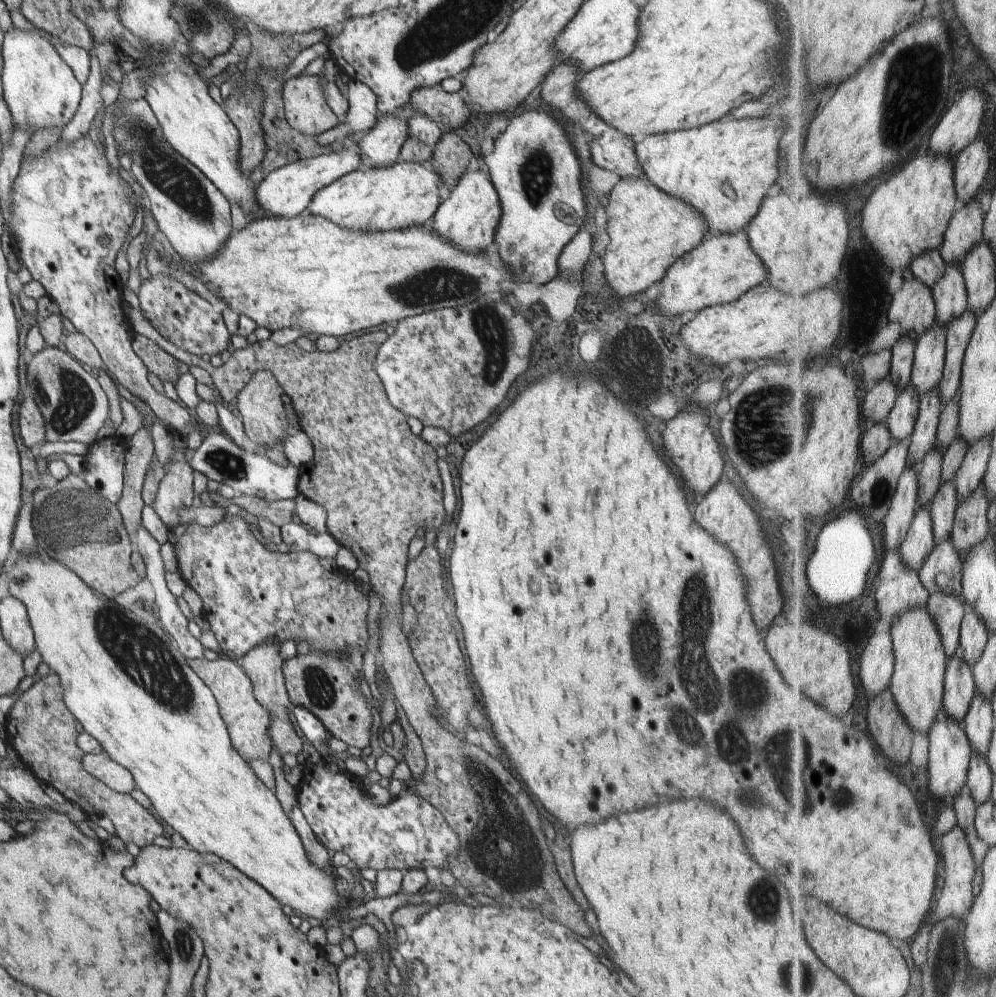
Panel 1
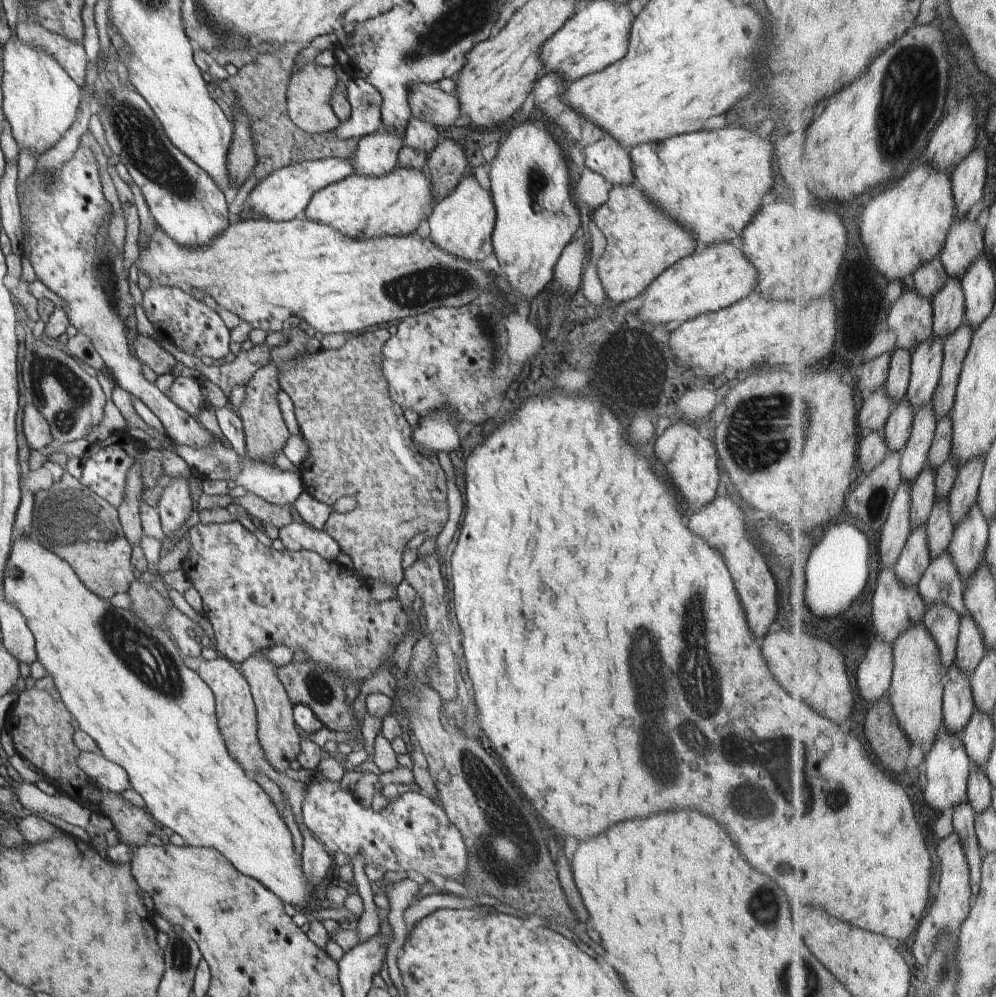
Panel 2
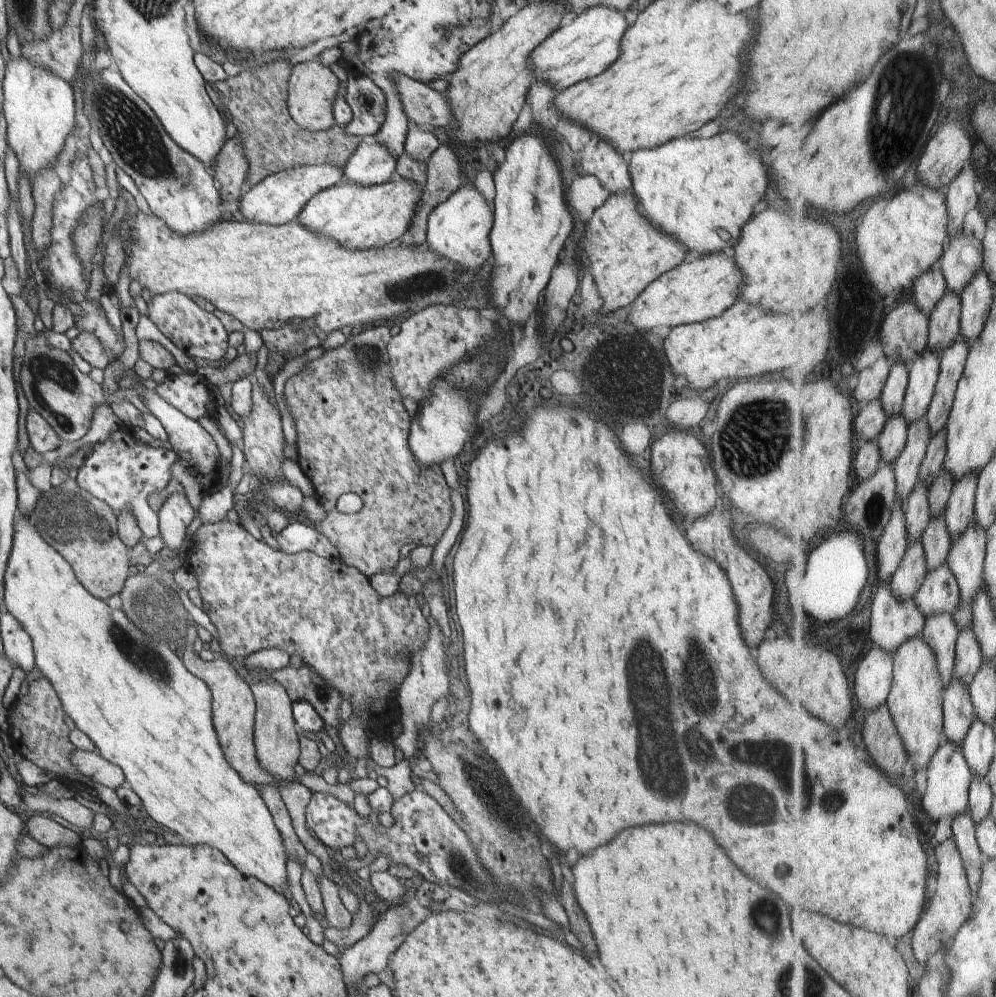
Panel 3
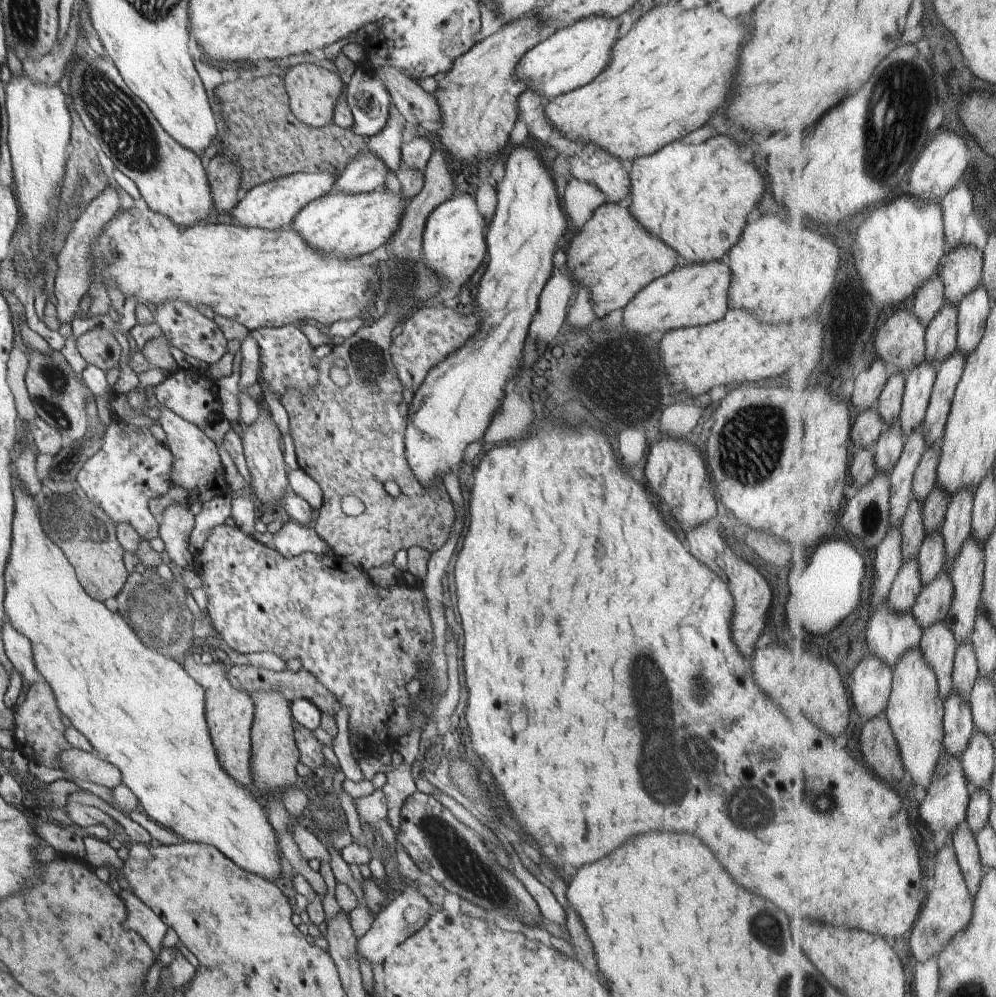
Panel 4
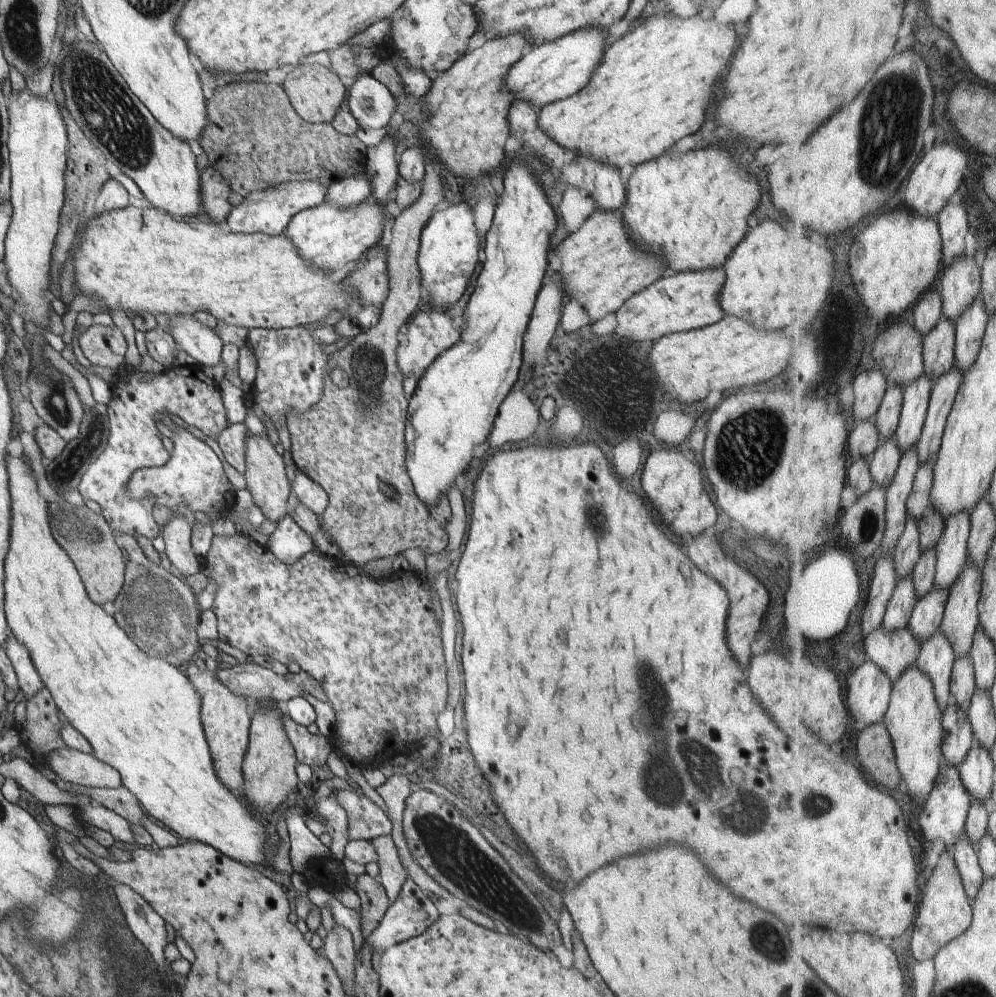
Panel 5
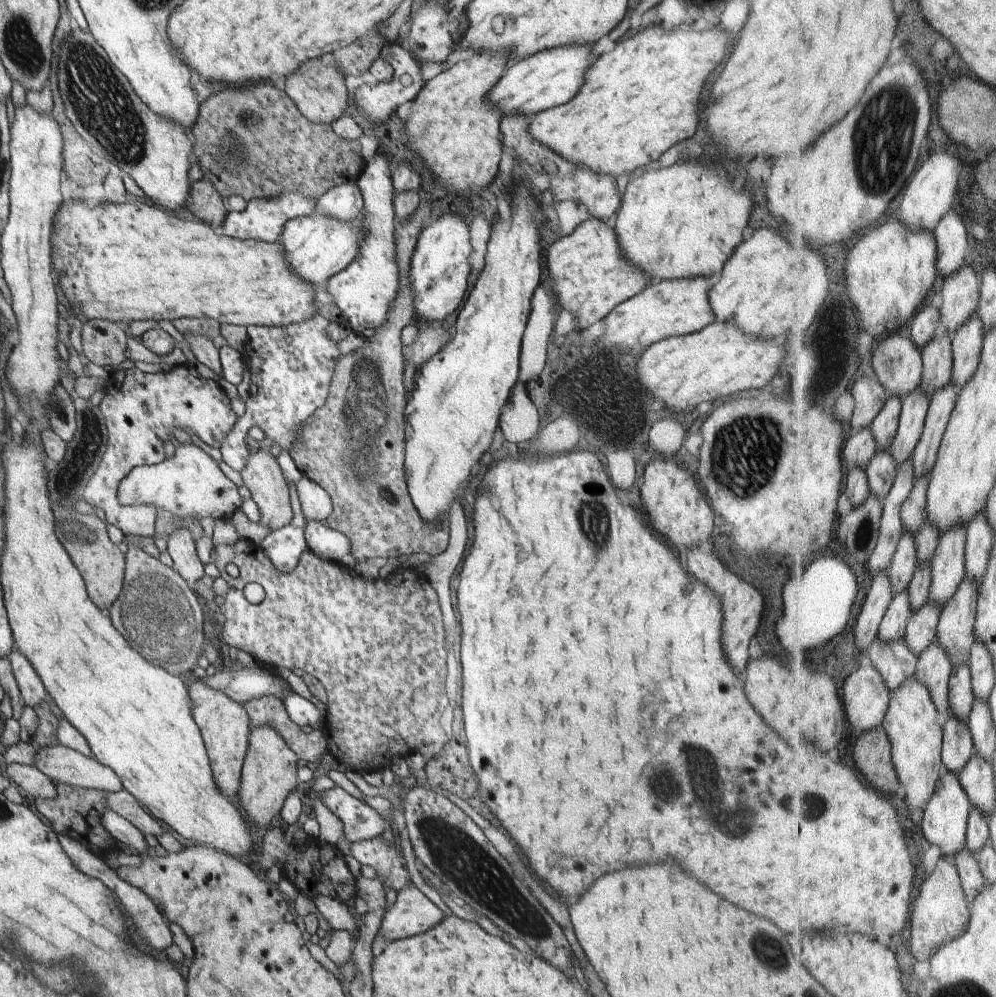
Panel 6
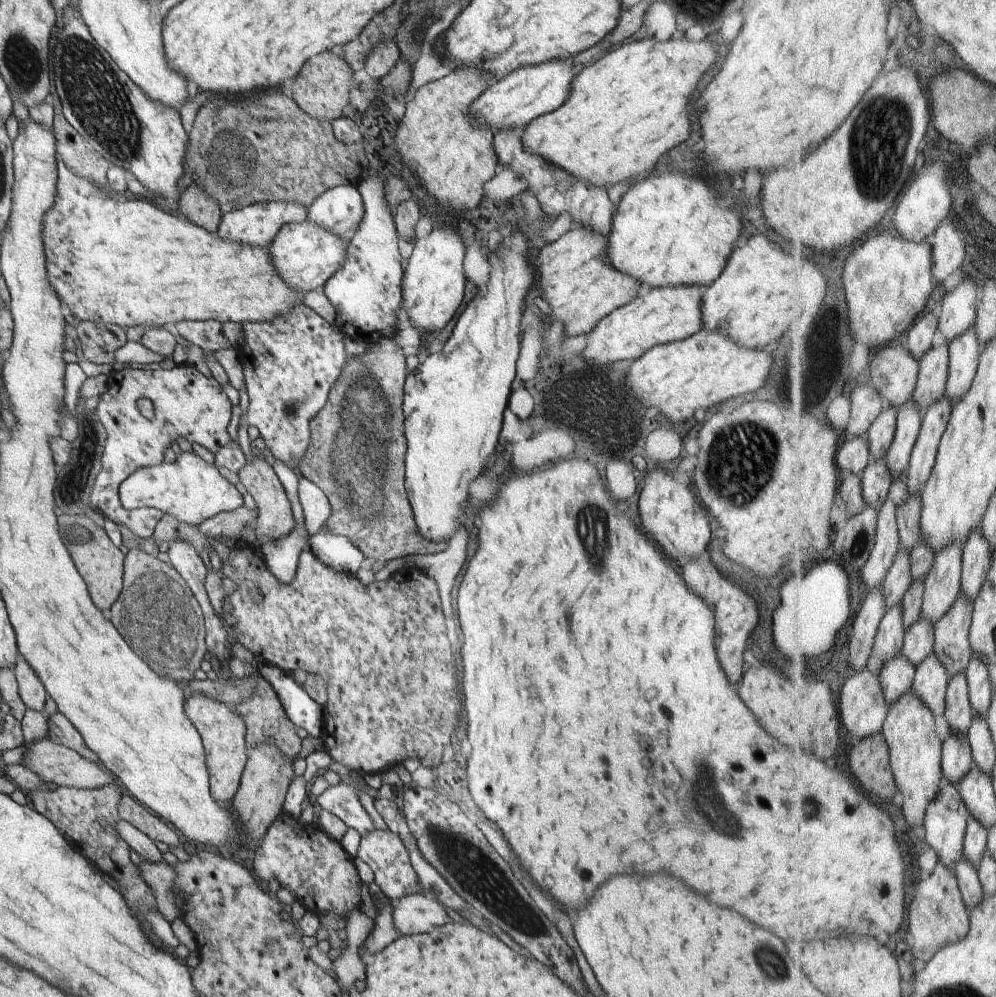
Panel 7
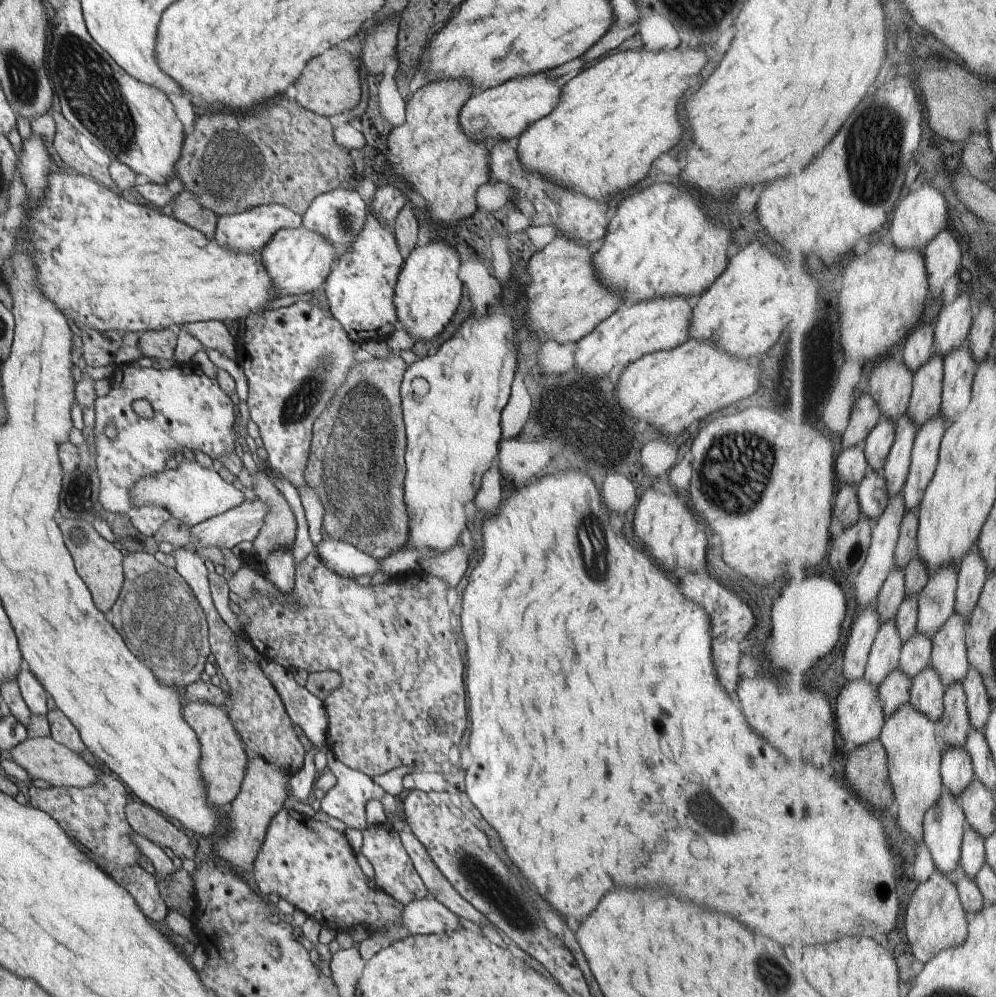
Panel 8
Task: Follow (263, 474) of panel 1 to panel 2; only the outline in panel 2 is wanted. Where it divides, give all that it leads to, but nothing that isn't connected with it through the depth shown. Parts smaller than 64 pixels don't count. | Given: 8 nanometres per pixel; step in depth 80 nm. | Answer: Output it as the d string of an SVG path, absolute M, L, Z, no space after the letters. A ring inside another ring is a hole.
M216 439L212 447L193 449L192 447L176 445L176 454L188 464L192 472L201 477L212 480L234 480L236 485L244 486L247 491L262 497L273 505L290 505L296 502L299 494L304 492L303 482L296 471L283 471L272 464L263 461L253 461L246 456L241 458L231 446L226 446Z

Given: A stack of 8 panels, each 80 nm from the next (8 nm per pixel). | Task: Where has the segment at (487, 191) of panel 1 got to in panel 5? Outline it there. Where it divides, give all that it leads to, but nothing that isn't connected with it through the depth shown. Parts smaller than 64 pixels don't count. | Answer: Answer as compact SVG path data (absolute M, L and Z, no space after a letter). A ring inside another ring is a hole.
M462 202L456 205L450 205L430 217L430 220L422 229L417 256L417 265L420 271L423 293L422 308L431 308L431 306L434 306L435 311L446 312L446 310L451 308L464 296L470 276L472 276L472 272L474 272L474 268L476 268L476 264L478 264L478 253L480 249L473 211L470 210L467 203Z

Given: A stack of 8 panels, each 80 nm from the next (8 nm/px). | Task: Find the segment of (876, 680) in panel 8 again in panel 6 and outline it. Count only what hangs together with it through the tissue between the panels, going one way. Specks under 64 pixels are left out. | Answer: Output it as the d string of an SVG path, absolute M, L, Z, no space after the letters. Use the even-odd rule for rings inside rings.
M909 591L898 595L884 619L879 639L887 643L906 640L907 629L914 616L913 612L915 611Z

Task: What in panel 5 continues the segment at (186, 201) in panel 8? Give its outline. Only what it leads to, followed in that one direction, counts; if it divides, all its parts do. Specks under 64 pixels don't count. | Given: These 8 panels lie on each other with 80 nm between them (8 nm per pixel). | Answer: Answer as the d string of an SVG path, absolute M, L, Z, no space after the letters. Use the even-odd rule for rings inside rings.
M210 166L206 167L201 175L201 212L208 214L213 223L219 225L223 224L233 209L228 201L228 194L232 191L229 184Z

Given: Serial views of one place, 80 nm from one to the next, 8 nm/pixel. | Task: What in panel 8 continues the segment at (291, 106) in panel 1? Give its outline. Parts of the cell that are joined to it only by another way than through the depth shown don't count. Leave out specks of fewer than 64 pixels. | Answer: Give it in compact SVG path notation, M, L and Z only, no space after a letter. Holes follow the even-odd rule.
M348 46L326 50L308 62L295 82L296 100L310 112L326 117L354 108L361 100L361 82L357 58Z

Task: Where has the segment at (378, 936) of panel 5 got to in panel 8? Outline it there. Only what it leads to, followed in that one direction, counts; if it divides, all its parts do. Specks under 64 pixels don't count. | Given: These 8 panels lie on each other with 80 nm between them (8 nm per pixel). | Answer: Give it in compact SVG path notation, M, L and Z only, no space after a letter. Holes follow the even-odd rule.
M428 896L404 905L403 924L412 935L460 931L458 915L434 897Z

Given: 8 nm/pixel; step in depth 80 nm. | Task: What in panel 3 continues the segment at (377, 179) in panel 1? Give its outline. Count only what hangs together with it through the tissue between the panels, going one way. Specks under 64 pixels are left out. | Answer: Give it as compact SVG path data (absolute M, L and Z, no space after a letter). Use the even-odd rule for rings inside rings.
M406 179L369 187L342 183L314 195L296 221L317 235L325 235L349 249L379 249L402 241L413 221L423 192Z

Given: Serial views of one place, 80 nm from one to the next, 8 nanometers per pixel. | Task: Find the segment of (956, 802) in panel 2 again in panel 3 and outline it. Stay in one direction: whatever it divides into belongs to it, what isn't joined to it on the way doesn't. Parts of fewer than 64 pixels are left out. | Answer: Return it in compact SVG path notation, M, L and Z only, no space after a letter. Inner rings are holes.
M948 742L933 758L933 763L928 768L928 792L923 797L923 808L935 822L944 819L956 818L965 815L971 810L971 790L977 779L973 766L965 753L965 747Z

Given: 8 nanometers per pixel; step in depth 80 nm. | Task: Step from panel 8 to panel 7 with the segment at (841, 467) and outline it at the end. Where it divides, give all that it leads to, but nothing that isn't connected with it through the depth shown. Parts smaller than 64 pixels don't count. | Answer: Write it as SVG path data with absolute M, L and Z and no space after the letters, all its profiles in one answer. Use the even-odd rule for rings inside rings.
M868 437L848 439L839 452L838 462L844 473L862 476L863 472L876 462Z

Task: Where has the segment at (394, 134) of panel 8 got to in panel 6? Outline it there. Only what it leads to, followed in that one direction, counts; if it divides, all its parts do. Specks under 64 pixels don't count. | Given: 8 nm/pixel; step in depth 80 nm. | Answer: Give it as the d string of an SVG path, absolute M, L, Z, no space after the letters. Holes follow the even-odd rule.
M475 52L469 59L457 62L425 82L416 98L407 105L406 145L424 160L440 186L452 194L476 195L498 174L504 153L500 132L504 115L489 107L485 98L511 64L510 58L511 54Z

